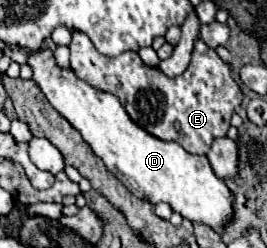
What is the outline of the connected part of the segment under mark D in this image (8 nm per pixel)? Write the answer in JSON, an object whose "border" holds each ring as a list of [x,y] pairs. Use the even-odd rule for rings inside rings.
{"border":[[[40,49],[36,53],[28,55],[30,59],[30,67],[34,71],[34,81],[38,83],[38,87],[42,89],[42,93],[46,95],[46,99],[50,101],[50,105],[62,115],[66,117],[72,127],[76,127],[84,141],[92,147],[92,151],[104,161],[104,165],[108,167],[110,173],[114,173],[124,185],[126,189],[140,197],[146,199],[150,203],[168,203],[172,207],[172,211],[180,213],[184,219],[192,221],[192,223],[202,223],[214,231],[224,229],[232,219],[234,219],[234,195],[230,193],[230,189],[226,187],[226,183],[214,175],[208,159],[204,155],[192,155],[188,151],[184,151],[182,145],[174,143],[174,141],[162,141],[152,137],[150,133],[146,133],[144,129],[140,129],[136,123],[132,123],[132,119],[128,117],[128,113],[124,111],[124,107],[120,105],[118,97],[112,93],[104,93],[94,89],[92,85],[88,85],[86,81],[78,79],[72,69],[60,69],[56,65],[54,53],[50,49]]]}

